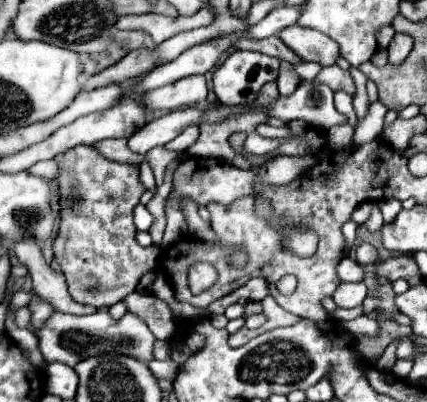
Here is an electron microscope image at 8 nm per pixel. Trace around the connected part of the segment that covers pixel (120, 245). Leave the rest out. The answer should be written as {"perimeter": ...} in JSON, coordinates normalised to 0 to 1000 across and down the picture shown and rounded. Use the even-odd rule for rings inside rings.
{"perimeter":[[[178,363],[141,388],[131,388],[145,438],[141,453],[141,577],[131,602],[141,602],[141,667],[159,697],[159,721],[187,756],[211,756],[225,766],[253,766],[290,736],[309,731],[342,672],[356,672],[370,662],[379,622],[365,612],[333,617],[319,602],[319,562],[309,552],[309,522],[328,502],[328,488],[337,483],[337,463],[328,458],[323,423],[304,408],[258,403],[244,393],[225,368],[215,363]]]}

